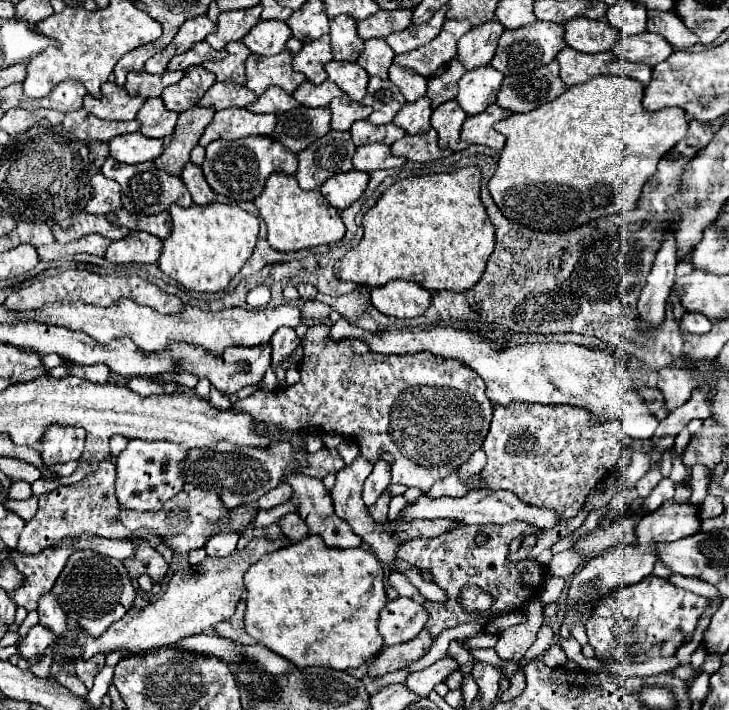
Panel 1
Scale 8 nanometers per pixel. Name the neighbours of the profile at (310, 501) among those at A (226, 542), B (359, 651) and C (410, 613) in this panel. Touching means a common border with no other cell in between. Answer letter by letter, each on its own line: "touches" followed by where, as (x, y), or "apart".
A: apart
B: touches (331, 546)
C: apart

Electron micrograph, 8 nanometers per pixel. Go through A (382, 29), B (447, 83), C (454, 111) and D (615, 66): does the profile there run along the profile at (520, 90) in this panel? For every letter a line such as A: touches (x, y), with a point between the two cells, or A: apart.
A: apart
B: apart
C: apart
D: touches (560, 75)

